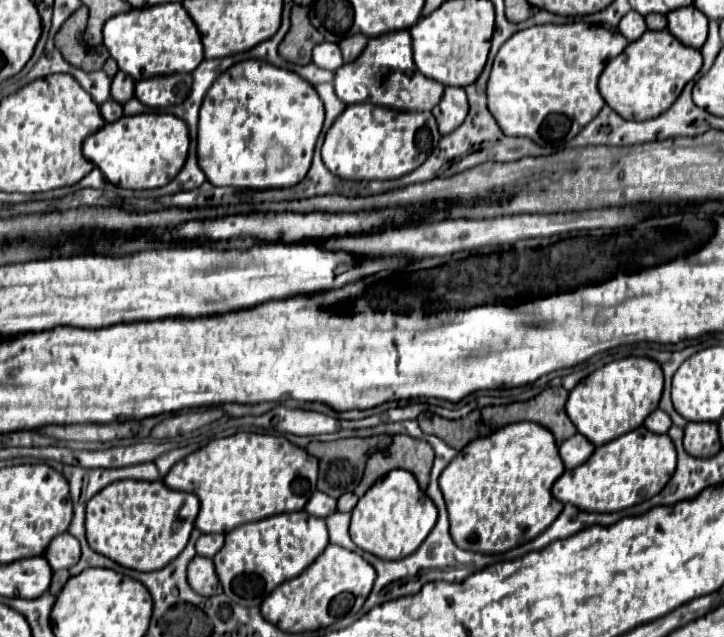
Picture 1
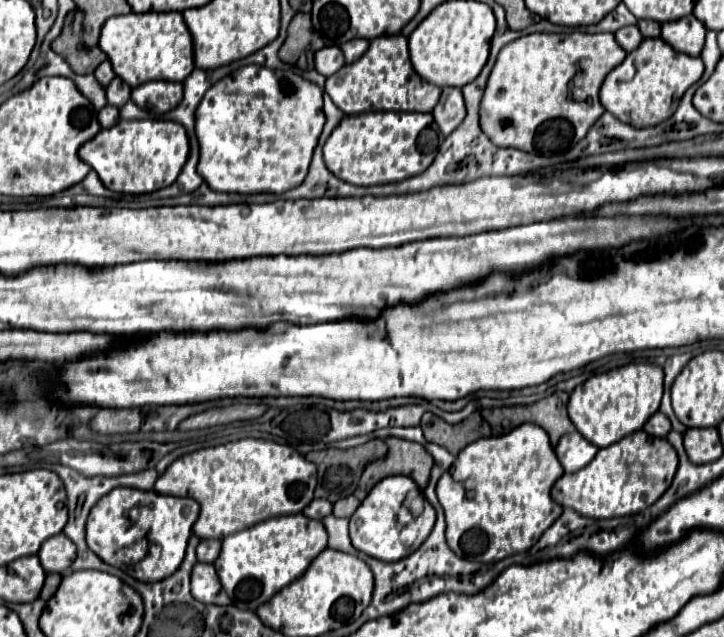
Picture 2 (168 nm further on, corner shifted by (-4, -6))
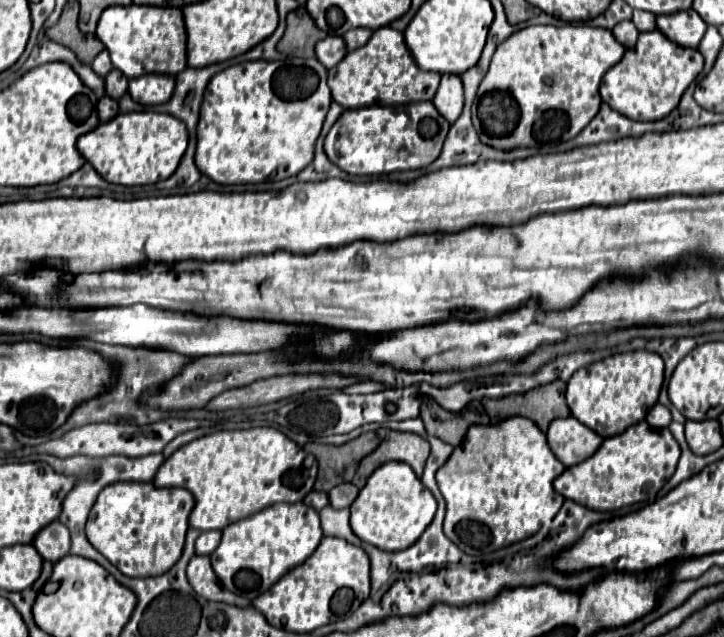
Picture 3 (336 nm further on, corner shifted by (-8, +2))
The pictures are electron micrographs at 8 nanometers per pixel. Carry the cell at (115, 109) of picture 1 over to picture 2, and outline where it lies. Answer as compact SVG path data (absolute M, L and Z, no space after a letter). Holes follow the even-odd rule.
M107 104L103 110L99 110L97 118L99 118L101 128L111 128L111 126L115 126L119 122L119 108Z

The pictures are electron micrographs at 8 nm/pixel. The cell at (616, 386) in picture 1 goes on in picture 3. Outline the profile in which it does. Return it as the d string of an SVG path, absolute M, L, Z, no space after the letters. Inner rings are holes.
M635 350L615 354L577 370L567 382L567 404L571 414L587 428L603 438L621 434L631 424L645 418L647 410L657 402L663 384L663 358L655 352Z

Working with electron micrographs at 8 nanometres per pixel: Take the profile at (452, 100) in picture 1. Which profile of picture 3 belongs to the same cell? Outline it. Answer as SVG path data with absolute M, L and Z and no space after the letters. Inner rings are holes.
M443 74L441 84L437 88L437 94L433 98L435 108L439 110L441 116L445 116L451 124L459 118L461 108L463 108L463 84L459 76Z

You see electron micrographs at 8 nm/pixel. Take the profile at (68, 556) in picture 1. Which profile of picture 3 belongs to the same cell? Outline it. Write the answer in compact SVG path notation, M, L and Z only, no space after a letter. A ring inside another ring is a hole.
M55 520L35 536L33 546L39 552L39 556L43 556L43 560L57 562L65 554L69 554L69 546L71 546L69 532L59 520Z

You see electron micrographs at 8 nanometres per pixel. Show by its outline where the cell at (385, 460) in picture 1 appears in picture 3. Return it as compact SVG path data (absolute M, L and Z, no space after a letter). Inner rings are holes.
M385 430L381 434L381 444L379 448L375 448L371 454L367 454L359 466L357 466L357 474L351 480L357 488L363 488L367 478L371 476L371 472L389 462L389 460L397 460L397 462L405 462L413 468L413 472L417 476L423 474L423 466L429 458L429 442L425 438L421 438L419 434L413 432L397 432L397 430Z

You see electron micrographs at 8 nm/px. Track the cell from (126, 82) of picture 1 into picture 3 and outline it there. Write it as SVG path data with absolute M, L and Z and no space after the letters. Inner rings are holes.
M111 70L105 76L105 94L115 100L119 100L127 92L127 86L129 86L129 80L119 70Z

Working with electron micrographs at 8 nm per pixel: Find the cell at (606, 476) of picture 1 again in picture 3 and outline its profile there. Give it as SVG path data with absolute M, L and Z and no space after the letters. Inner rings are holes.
M641 420L627 428L627 432L605 438L591 458L565 468L553 486L563 498L595 510L619 510L637 502L653 502L663 484L673 476L679 454L679 444L669 428L657 430Z

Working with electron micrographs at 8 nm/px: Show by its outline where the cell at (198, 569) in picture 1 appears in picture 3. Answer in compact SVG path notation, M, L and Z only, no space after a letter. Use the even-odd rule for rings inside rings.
M193 556L187 566L187 578L189 578L189 584L193 586L193 590L207 600L245 604L245 600L241 600L239 596L233 596L231 592L221 588L219 580L211 568L209 556Z

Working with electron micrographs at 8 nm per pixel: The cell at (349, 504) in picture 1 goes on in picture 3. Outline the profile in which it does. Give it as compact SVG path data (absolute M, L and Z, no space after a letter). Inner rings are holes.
M339 484L329 492L329 504L333 508L349 508L353 504L353 500L357 498L359 490L353 484Z

